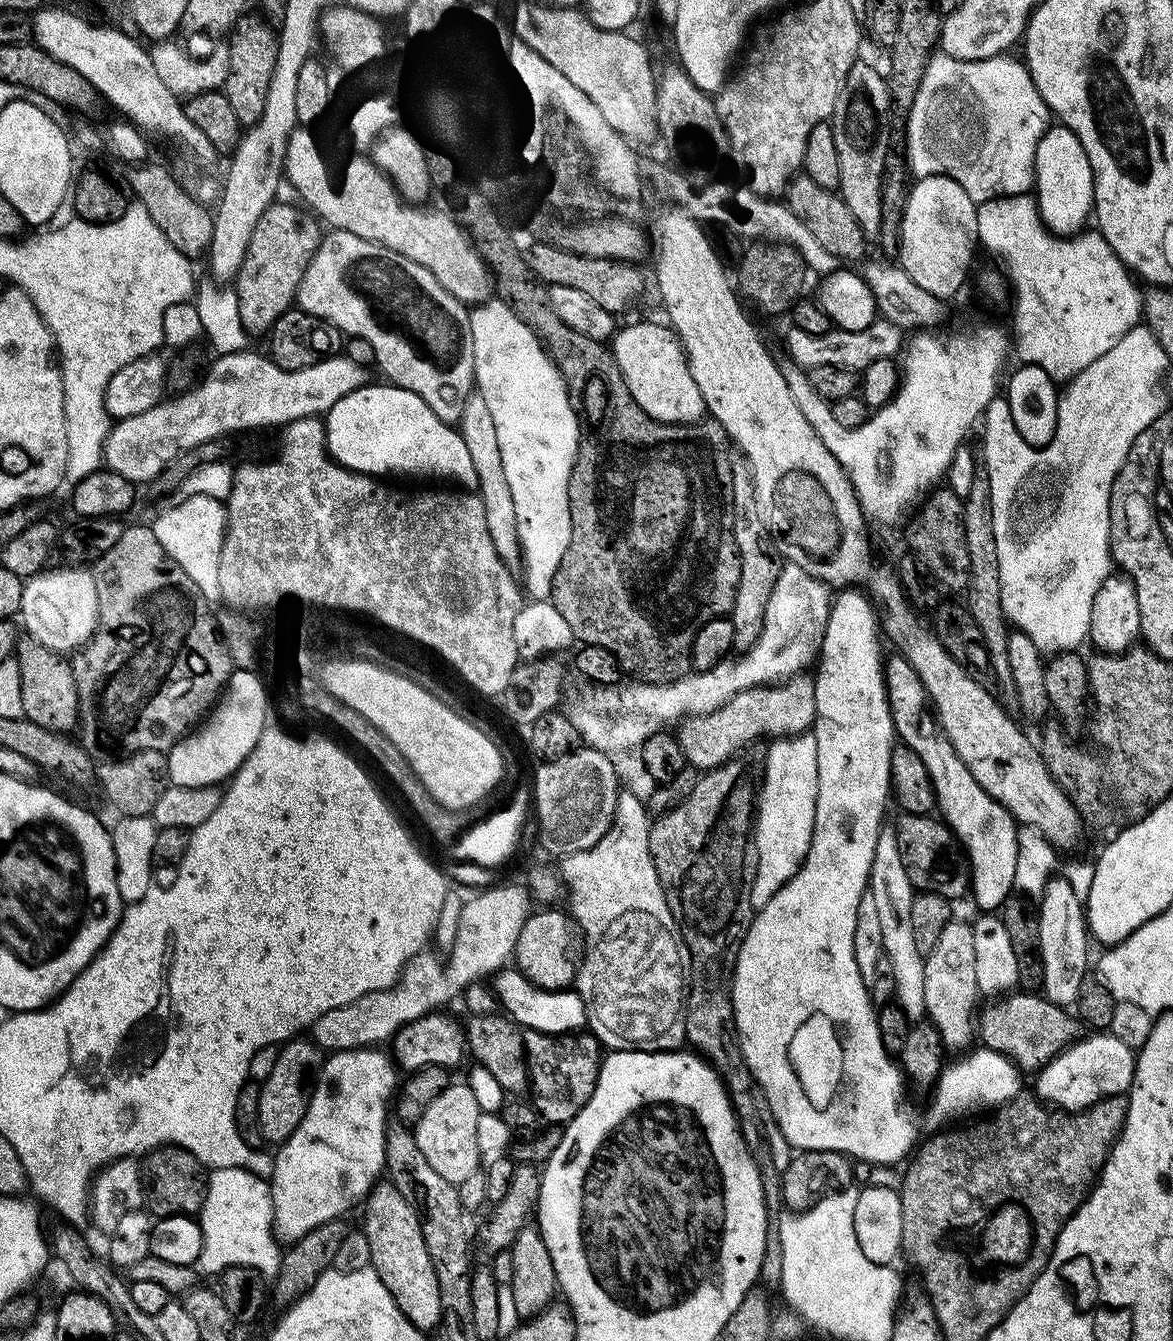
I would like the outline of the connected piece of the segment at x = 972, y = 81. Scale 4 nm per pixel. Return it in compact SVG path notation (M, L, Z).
M940 50L929 58L925 73L922 74L922 80L918 85L917 94L914 97L914 104L910 106L903 117L904 156L908 159L908 168L913 172L913 177L948 176L954 182L958 182L958 186L962 186L962 190L966 190L966 194L970 194L970 198L977 202L993 200L999 196L1023 196L1033 191L1036 151L1038 150L1038 142L1050 127L1050 113L1042 94L1036 88L1036 84L1033 83L1027 67L1019 59L1016 59L1017 61L1011 60L1010 57L1011 55L1001 54L991 56L988 60L959 60Z

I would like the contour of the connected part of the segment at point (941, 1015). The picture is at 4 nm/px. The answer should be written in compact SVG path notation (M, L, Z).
M967 919L949 920L934 950L926 953L924 985L926 986L924 1010L927 1019L931 1020L934 1026L938 1026L938 1034L942 1036L945 1049L964 1047L967 1049L973 1043L971 1040L974 1040L974 1009L977 1007L976 996L978 997L980 992L974 963L974 934Z

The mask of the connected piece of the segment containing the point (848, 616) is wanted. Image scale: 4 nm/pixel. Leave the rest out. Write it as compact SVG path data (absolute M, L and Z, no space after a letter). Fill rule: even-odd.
M844 590L831 601L828 625L825 636L822 638L818 663L814 668L816 720L812 723L810 734L818 742L818 798L814 810L814 830L810 850L802 866L794 874L794 878L790 878L790 882L786 882L786 886L782 886L782 890L778 890L778 894L774 894L774 898L770 898L770 902L766 902L766 906L762 906L753 915L750 930L738 950L736 969L732 975L732 1005L744 1066L757 1085L764 1084L763 1103L772 1119L778 1122L778 1130L782 1130L786 1142L790 1142L793 1149L802 1152L834 1150L844 1153L856 1162L865 1160L868 1164L896 1164L904 1155L907 1157L917 1147L916 1120L904 1109L906 1077L899 1063L882 1046L882 1038L878 1034L876 1021L877 1009L869 996L869 985L864 984L862 974L858 974L858 962L854 962L854 922L858 922L858 902L862 902L868 890L870 862L874 862L874 846L878 842L880 825L886 820L884 807L890 804L892 787L890 754L894 743L892 711L888 705L886 660L883 655L880 657L882 624L878 619L878 612L873 601L863 591L861 592L860 590Z

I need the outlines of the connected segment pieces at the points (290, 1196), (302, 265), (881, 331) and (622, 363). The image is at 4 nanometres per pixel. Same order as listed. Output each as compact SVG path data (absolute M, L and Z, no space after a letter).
M360 1047L348 1051L333 1051L331 1055L323 1061L322 1067L316 1077L316 1082L312 1086L312 1096L308 1099L308 1109L298 1122L298 1130L290 1134L290 1138L284 1144L279 1145L276 1156L276 1165L272 1168L270 1175L270 1187L272 1189L272 1218L274 1221L274 1232L281 1241L295 1242L300 1240L307 1232L314 1230L323 1223L343 1217L347 1208L352 1208L361 1203L371 1192L373 1184L381 1179L385 1171L384 1147L386 1146L387 1128L390 1123L390 1105L398 1091L398 1076L396 1080L397 1065L387 1051L379 1052L379 1047Z
M273 202L262 214L262 218L258 218L254 226L254 234L250 234L250 242L246 246L246 258L242 258L242 266L234 281L234 291L238 298L238 314L242 318L245 332L249 334L271 333L274 322L278 322L278 318L282 318L282 314L293 307L298 286L322 239L321 225L315 215L309 214L303 207L300 209L292 204L280 203Z
M883 318L876 319L866 329L858 331L842 331L833 328L826 334L812 335L791 327L788 332L786 348L789 356L787 357L791 363L805 370L811 370L820 365L830 365L860 372L878 359L893 359L904 344L903 331L896 324Z
M667 323L628 324L619 329L610 341L612 357L618 362L618 370L634 394L634 402L663 424L695 424L705 419L706 409L702 390L690 374L688 355L680 345L680 337Z

